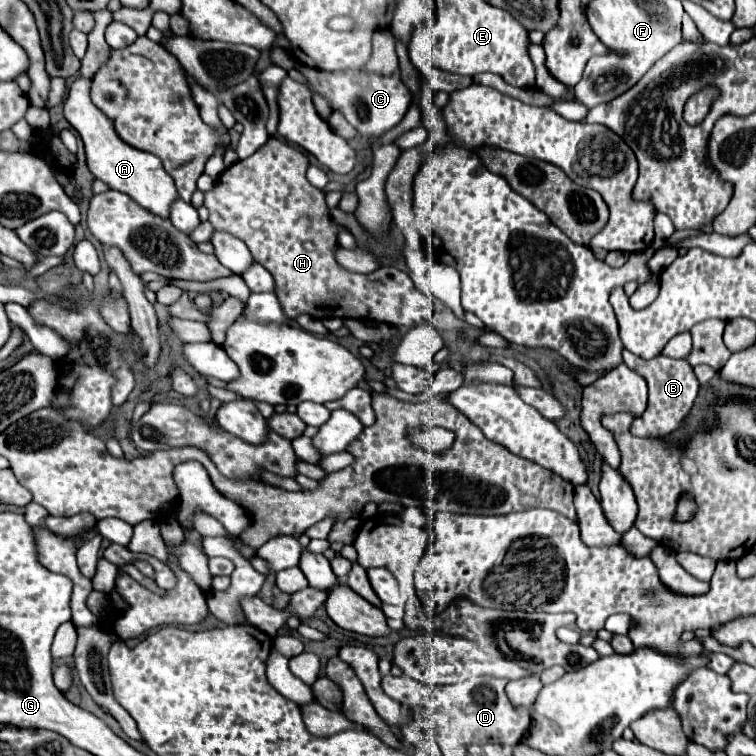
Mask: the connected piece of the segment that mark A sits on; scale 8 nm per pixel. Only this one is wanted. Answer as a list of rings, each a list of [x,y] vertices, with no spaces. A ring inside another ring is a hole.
[[[79,76],[69,86],[69,94],[67,94],[65,106],[63,106],[65,118],[83,138],[89,170],[93,172],[93,176],[97,180],[103,180],[111,190],[125,192],[137,204],[141,204],[145,210],[149,210],[161,218],[169,218],[169,206],[177,198],[173,178],[169,178],[169,174],[165,172],[165,168],[157,156],[137,150],[119,138],[113,122],[91,102],[89,90],[91,90],[91,80]]]

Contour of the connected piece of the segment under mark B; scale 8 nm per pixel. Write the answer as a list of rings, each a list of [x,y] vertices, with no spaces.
[[[629,350],[623,352],[623,362],[637,374],[641,374],[647,380],[649,386],[649,404],[645,414],[641,414],[633,426],[631,426],[631,434],[635,436],[643,436],[643,438],[663,438],[669,436],[673,430],[679,428],[681,420],[687,416],[687,412],[691,410],[697,392],[699,392],[699,382],[693,374],[693,368],[685,362],[685,360],[673,360],[669,356],[657,356],[653,360],[643,360],[635,354],[631,354]]]

